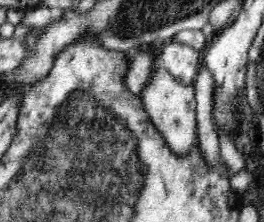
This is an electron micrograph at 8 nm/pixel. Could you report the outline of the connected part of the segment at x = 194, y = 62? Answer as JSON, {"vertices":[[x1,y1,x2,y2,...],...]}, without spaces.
{"vertices":[[173,39,164,46,158,62,174,75,177,81,192,85,202,64,201,51]]}

